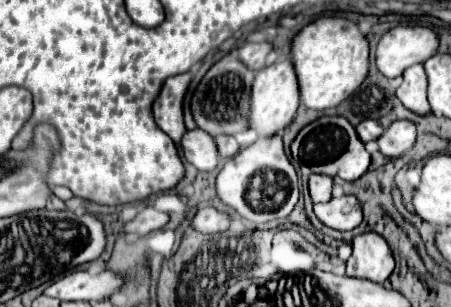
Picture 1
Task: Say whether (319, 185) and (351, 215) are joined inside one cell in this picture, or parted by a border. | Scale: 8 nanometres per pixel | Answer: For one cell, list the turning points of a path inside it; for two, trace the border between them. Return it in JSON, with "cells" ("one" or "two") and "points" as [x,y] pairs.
{"cells":"two","points":[[314,204],[325,204],[326,202],[329,202],[335,195]]}

